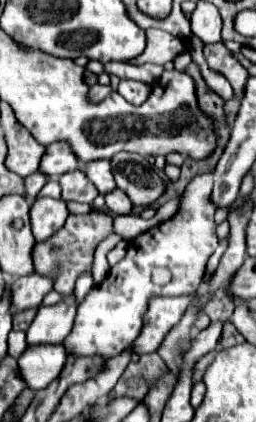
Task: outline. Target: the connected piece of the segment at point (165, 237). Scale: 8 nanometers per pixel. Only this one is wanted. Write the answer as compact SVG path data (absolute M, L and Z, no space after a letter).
M212 174L196 176L180 196L178 210L170 220L148 228L144 234L128 242L124 260L120 260L106 280L94 286L80 302L72 332L62 342L66 354L118 356L140 334L142 314L146 312L150 296L192 296L198 292L206 274L208 258L218 246L212 186Z

